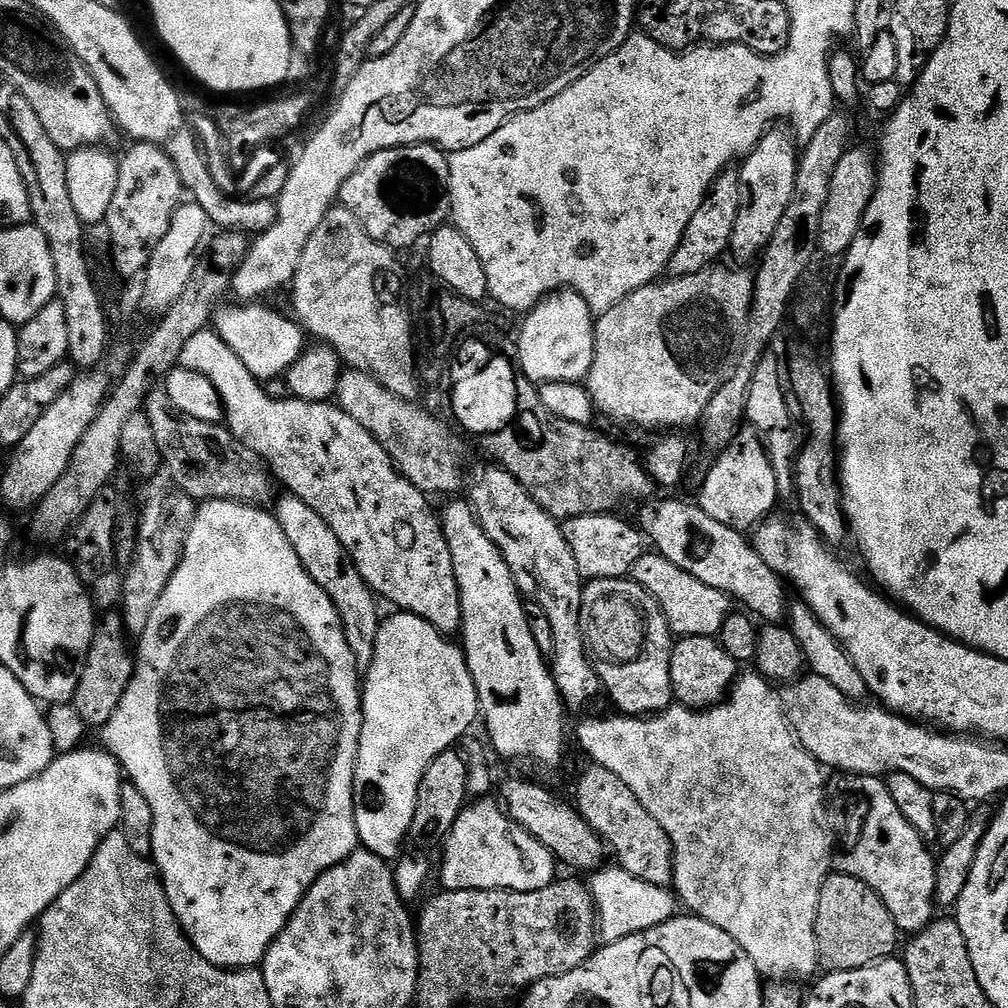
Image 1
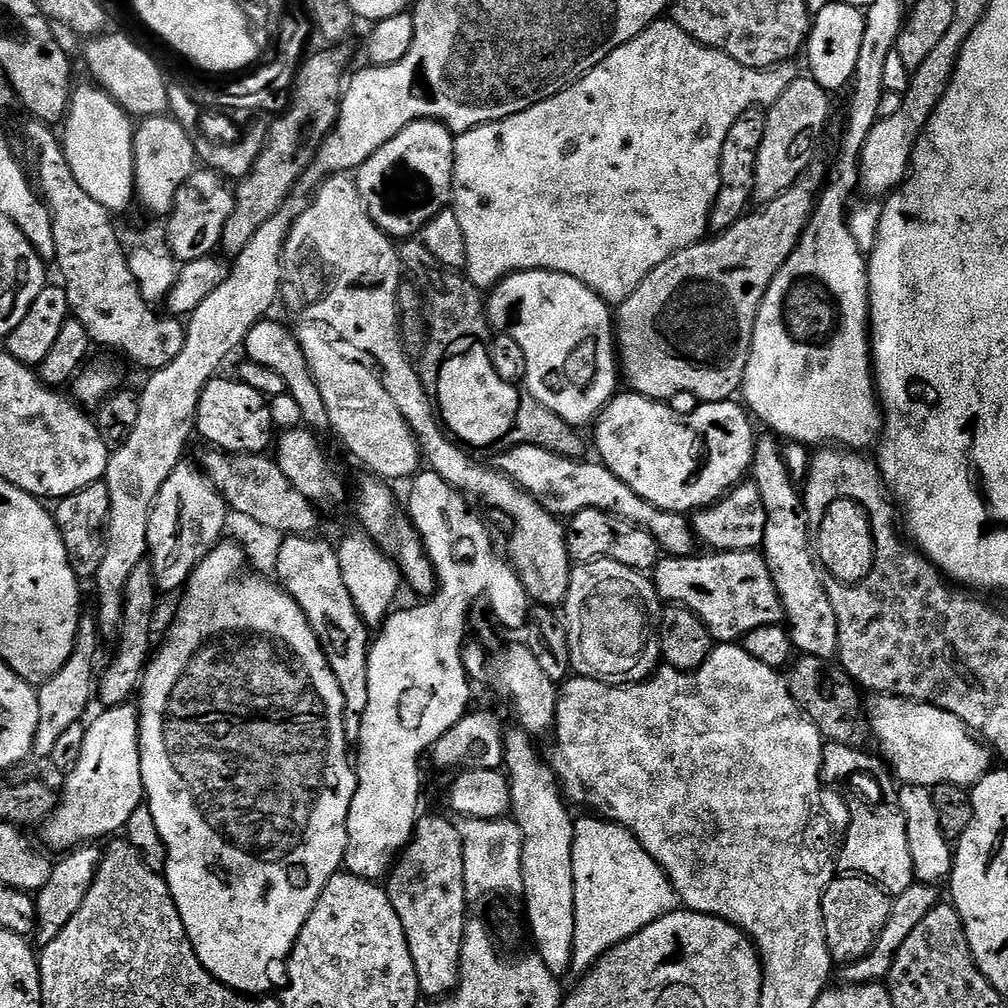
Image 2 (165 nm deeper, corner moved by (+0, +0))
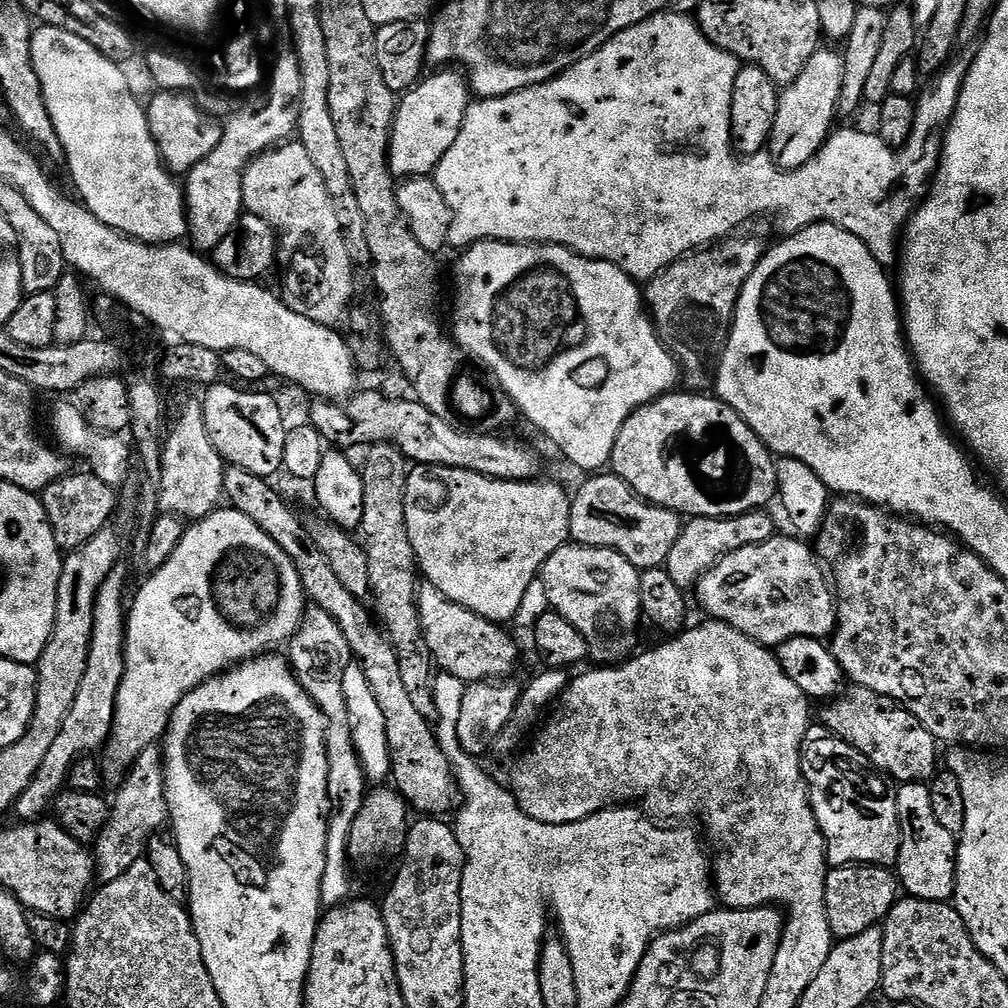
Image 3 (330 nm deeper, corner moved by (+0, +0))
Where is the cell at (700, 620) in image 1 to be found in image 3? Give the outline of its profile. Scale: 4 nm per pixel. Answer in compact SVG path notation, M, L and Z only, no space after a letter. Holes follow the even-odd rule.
M777 534L766 542L742 546L742 550L722 556L694 585L694 593L708 611L707 615L734 626L734 630L769 650L775 650L782 642L790 642L790 638L799 636L815 640L831 637L838 627L838 597L830 583L829 573L811 543L800 538L793 539Z

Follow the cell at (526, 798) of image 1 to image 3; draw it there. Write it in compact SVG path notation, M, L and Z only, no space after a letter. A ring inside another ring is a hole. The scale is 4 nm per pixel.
M231 466L224 469L225 497L231 507L246 514L282 546L282 550L285 550L298 570L305 595L338 622L344 635L344 643L350 646L355 663L359 664L360 673L374 694L374 702L378 702L378 710L382 710L388 739L388 759L392 762L390 776L391 779L396 779L395 791L404 797L404 803L413 813L427 814L432 818L443 817L443 812L451 813L458 804L456 775L452 773L452 764L436 741L430 720L418 714L410 702L409 695L406 694L398 658L389 637L378 627L373 615L370 616L363 608L362 600L342 586L340 579L330 567L327 555L316 544L313 531L308 526L306 528L269 484L271 483L265 477L250 474L250 470Z

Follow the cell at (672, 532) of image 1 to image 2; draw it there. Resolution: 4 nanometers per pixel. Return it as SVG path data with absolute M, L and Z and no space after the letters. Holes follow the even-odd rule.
M518 444L505 447L505 449L505 452L497 460L494 460L495 467L499 468L503 476L509 476L522 491L529 492L553 516L571 518L582 510L591 508L602 510L623 520L629 520L631 524L637 524L639 528L645 528L659 542L661 549L667 555L690 556L697 551L698 541L695 532L692 531L692 521L687 515L678 512L664 512L658 506L646 502L646 498L638 498L638 494L634 494L634 490L630 490L630 486L626 486L626 482L622 482L622 478L618 478L603 464L599 462L587 464L587 459L560 456L557 452L551 452L533 444Z

